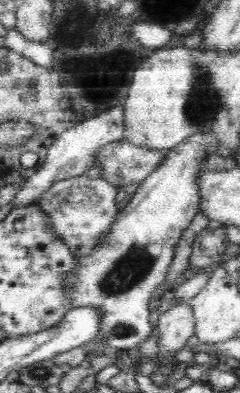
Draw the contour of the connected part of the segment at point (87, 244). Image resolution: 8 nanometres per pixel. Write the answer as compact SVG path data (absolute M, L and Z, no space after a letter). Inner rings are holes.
M77 175L54 182L36 202L41 211L49 215L53 235L69 247L71 254L84 255L93 252L95 245L100 243L100 236L109 232L112 221L119 212L115 202L118 187L109 184L102 178L89 178Z

